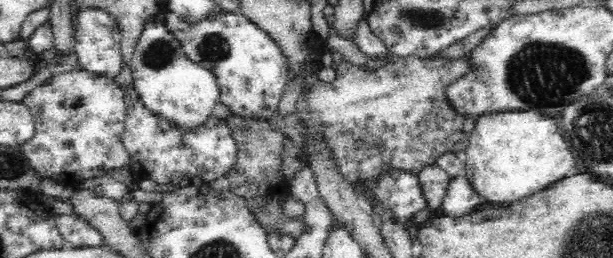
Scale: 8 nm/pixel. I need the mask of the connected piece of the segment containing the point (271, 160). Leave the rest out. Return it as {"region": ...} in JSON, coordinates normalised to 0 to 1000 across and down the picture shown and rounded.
{"region":[[[374,446],[369,465],[390,558],[387,632],[369,678],[375,698],[377,740],[396,752],[405,771],[409,822],[419,829],[423,860],[432,876],[436,899],[455,919],[475,919],[478,934],[488,930],[494,903],[504,891],[504,876],[496,818],[494,829],[475,837],[467,806],[467,771],[476,760],[473,698],[462,678],[462,601],[468,585],[468,531],[442,500],[429,453]]]}

